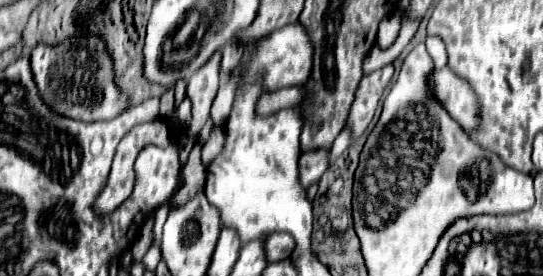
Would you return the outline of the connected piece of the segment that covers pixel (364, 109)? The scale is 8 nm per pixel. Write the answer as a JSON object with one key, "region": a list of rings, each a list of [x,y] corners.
{"region":[[[387,64],[381,70],[373,72],[371,76],[363,76],[363,80],[359,82],[359,88],[345,124],[351,130],[351,140],[357,140],[367,130],[377,110],[377,102],[393,78],[393,72],[395,72],[393,64]]]}

